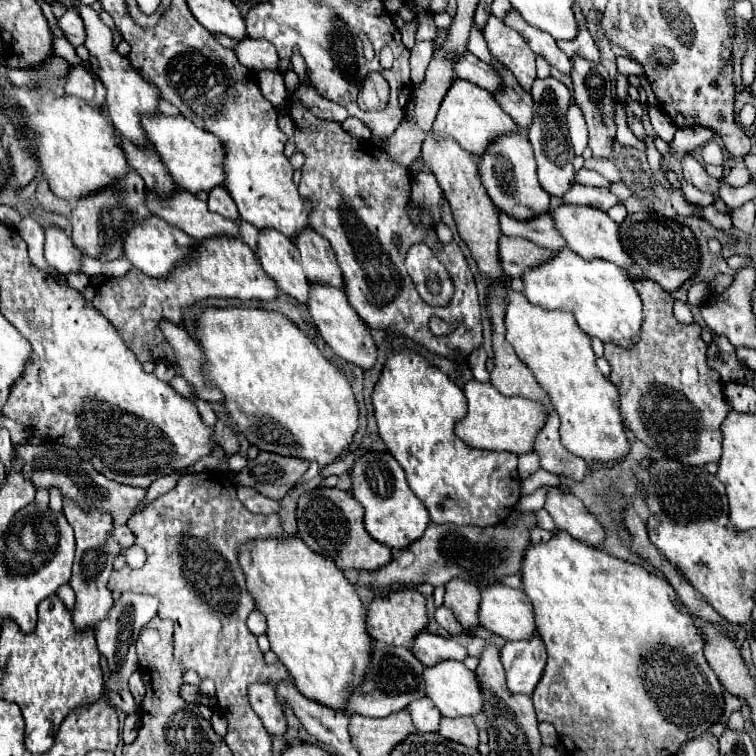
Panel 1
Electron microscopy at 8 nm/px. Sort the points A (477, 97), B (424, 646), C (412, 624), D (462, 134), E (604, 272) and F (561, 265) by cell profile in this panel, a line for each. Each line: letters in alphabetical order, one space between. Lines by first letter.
A D
B
C
E F

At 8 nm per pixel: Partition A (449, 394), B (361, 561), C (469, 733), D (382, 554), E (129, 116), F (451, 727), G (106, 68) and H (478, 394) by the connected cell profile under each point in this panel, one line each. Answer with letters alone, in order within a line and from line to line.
A
B D
C F
E G
H

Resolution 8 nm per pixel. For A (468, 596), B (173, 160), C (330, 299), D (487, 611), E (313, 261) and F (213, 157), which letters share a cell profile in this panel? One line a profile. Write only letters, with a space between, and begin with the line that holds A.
A
B F
C
D
E

